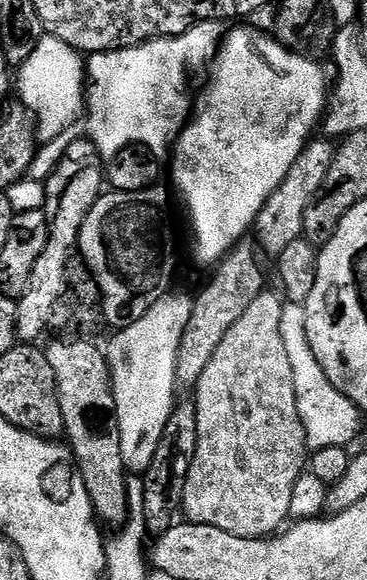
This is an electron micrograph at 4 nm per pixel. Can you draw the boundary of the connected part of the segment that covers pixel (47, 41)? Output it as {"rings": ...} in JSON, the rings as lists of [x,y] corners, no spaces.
{"rings":[[[46,36],[39,40],[39,48],[35,48],[31,57],[16,71],[16,97],[33,113],[38,143],[44,144],[38,149],[28,172],[28,177],[37,182],[44,183],[48,180],[47,178],[53,174],[53,169],[60,164],[69,142],[65,138],[57,137],[68,126],[75,125],[77,117],[81,114],[81,85],[85,82],[85,66],[81,61],[81,51],[63,44],[63,40]]]}

